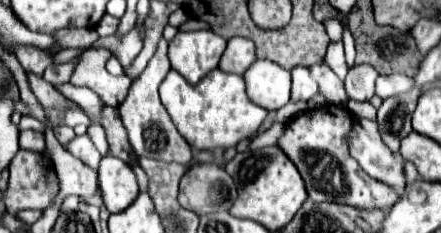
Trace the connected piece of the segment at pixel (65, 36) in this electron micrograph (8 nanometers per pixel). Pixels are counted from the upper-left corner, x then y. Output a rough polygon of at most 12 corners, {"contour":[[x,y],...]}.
{"contour":[[94,28],[54,32],[58,48],[86,48],[98,40]]}

